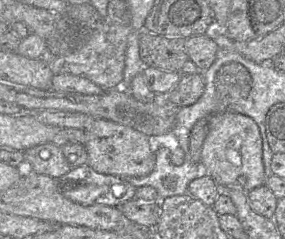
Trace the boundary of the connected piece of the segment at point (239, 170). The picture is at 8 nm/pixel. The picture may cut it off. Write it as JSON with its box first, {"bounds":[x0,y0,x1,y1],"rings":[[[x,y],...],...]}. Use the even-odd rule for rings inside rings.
{"bounds":[201,112,266,193],"rings":[[[224,112],[212,115],[202,146],[201,164],[203,173],[213,178],[219,186],[235,186],[248,193],[264,185],[266,176],[263,163],[262,137],[257,123],[251,117],[240,113]]]}

